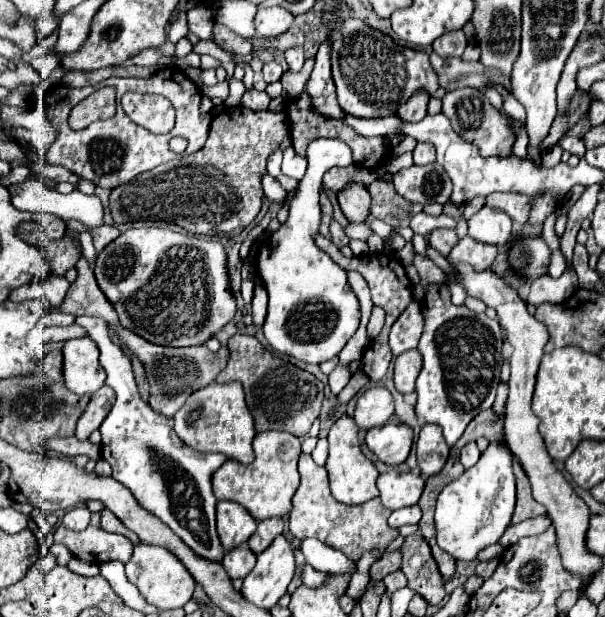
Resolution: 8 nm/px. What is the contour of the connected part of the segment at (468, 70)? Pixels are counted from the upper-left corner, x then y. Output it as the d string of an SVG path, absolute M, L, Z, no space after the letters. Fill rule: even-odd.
M432 53L430 63L440 77L440 87L444 87L446 91L454 91L460 87L480 89L482 85L488 85L488 83L502 83L506 89L510 89L510 77L502 77L498 71L486 69L478 61L466 63L460 57L442 59L436 53Z

